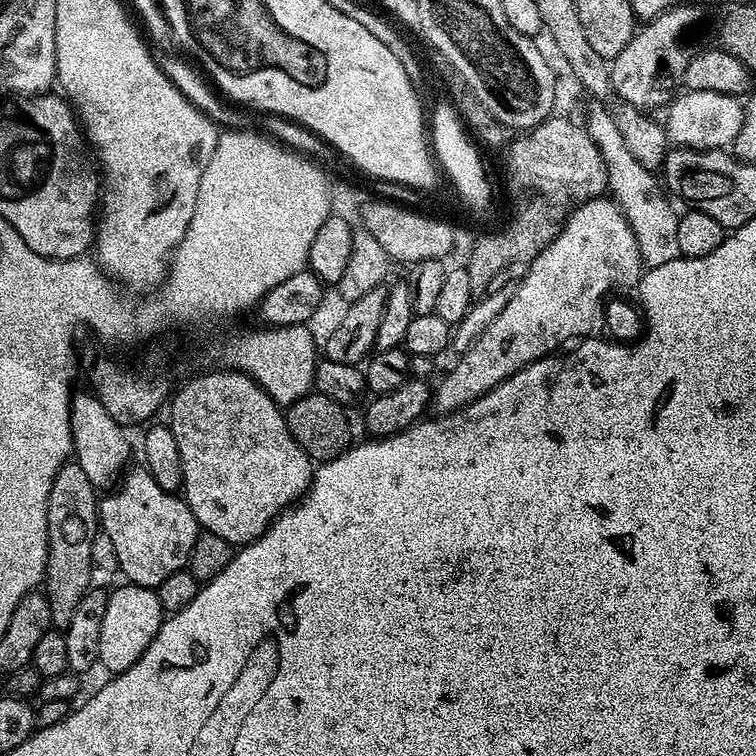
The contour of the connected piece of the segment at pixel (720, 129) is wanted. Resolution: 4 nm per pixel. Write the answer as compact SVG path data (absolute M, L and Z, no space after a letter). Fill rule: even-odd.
M686 90L670 103L664 131L669 143L693 151L711 151L729 147L744 125L743 103L732 94L708 90Z

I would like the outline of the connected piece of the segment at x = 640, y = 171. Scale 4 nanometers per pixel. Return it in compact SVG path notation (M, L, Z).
M592 102L592 105L589 106L586 127L588 133L592 136L592 141L600 148L600 157L604 159L606 185L608 184L609 190L612 191L609 192L611 199L620 205L620 209L623 210L624 216L628 219L630 226L634 230L636 241L640 247L641 261L649 269L659 270L663 264L670 264L681 259L680 251L678 250L678 222L680 221L680 217L677 209L672 209L671 202L667 200L669 197L666 195L657 173L653 169L642 166L642 162L638 162L638 158L634 158L634 154L630 154L630 150L618 130L618 126L614 126L614 118L611 111L607 107L603 108L600 104L603 103Z

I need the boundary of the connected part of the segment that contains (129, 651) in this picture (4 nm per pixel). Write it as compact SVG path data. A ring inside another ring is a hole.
M131 582L121 583L121 588L111 589L106 602L106 614L102 618L102 634L98 634L98 664L108 674L125 672L146 654L150 642L156 640L166 613L156 596L156 589L143 588Z

